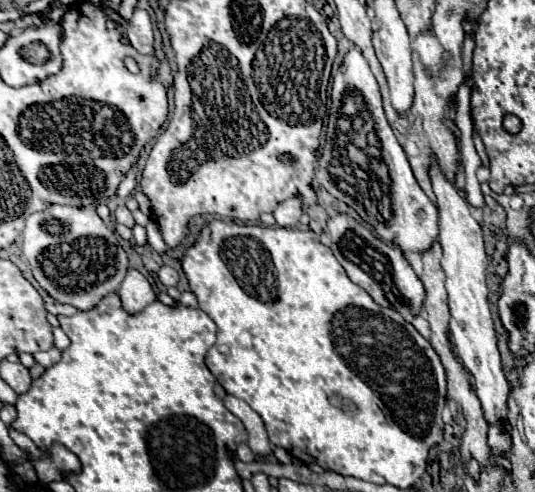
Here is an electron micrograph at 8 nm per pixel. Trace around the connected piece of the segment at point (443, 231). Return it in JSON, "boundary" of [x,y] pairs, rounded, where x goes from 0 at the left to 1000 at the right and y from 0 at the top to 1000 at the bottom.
{"boundary":[[[807,343],[807,384],[819,409],[822,433],[822,498],[826,498],[826,547],[834,559],[834,591],[841,620],[841,673],[849,681],[849,701],[867,746],[882,762],[886,795],[901,819],[905,852],[912,860],[912,913],[923,945],[950,957],[950,913],[957,909],[950,896],[950,864],[942,864],[942,831],[950,831],[950,774],[938,758],[935,717],[927,705],[927,685],[920,669],[920,644],[912,628],[912,587],[908,587],[908,514],[905,486],[886,433],[871,417],[871,409],[856,396],[841,368],[830,368],[830,352],[822,343]]]}

